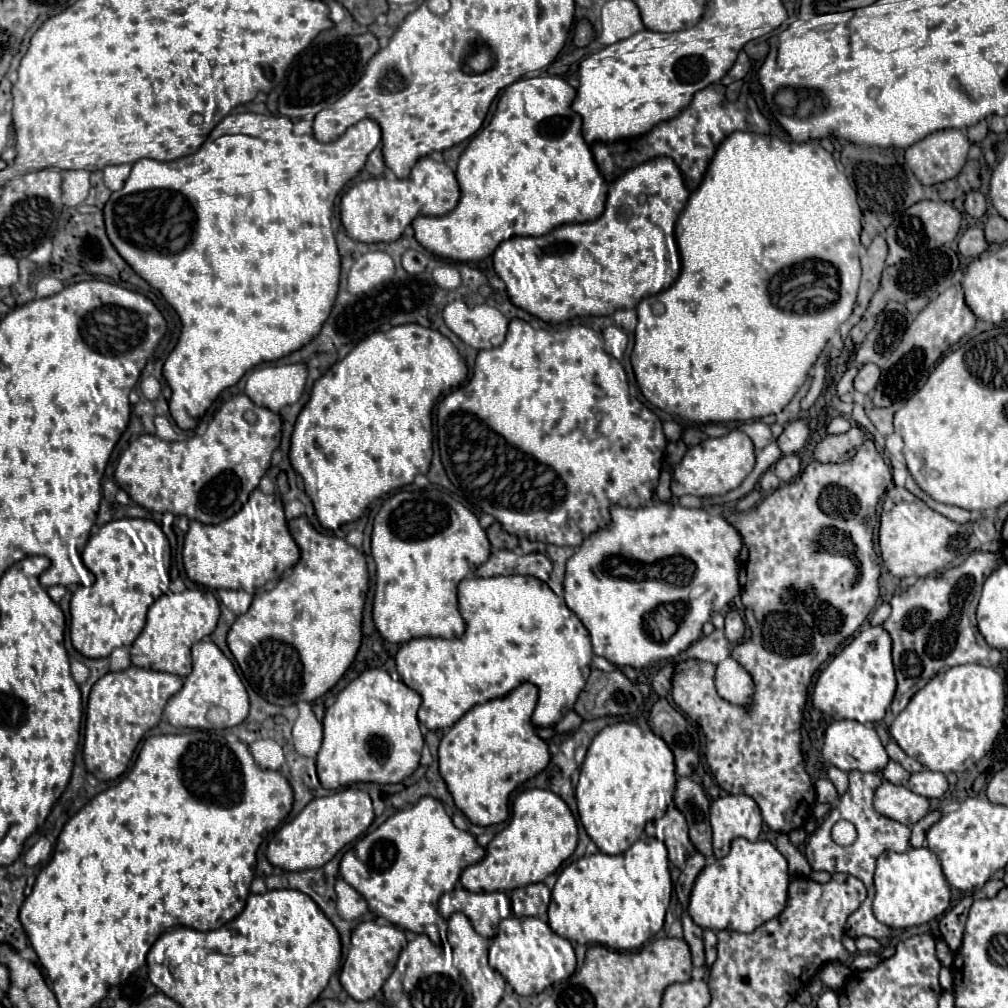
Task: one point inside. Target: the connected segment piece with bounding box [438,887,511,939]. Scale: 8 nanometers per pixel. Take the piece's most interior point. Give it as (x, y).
(485, 910)

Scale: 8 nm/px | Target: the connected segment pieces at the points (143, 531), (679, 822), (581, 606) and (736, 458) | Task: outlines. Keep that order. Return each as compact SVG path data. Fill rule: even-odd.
M120 519L110 521L92 535L82 551L84 565L94 573L96 581L92 587L78 587L70 599L70 639L78 653L90 659L108 657L116 647L130 647L140 635L146 623L148 607L169 589L174 578L179 577L170 545L162 529L148 519Z
M670 806L664 816L649 822L645 827L648 836L662 841L668 849L668 861L676 867L684 867L692 843L688 839L688 825L684 815L675 806Z
M660 501L640 509L612 505L610 523L588 535L568 559L564 599L568 597L566 605L588 629L594 655L608 659L616 667L652 667L656 661L688 649L702 635L702 625L713 611L720 612L740 593L736 567L740 547L742 537L738 531L724 517L708 515L702 507L686 508Z
M730 431L722 437L710 437L686 451L680 465L672 473L672 493L676 497L696 495L696 497L720 497L728 491L740 487L740 483L754 469L754 445L750 437L742 431Z

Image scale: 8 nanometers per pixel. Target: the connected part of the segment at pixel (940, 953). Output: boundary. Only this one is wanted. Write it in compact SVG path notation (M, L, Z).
M942 937L936 939L936 957L938 957L938 961L940 961L944 967L950 967L950 965L952 965L954 955L950 953L950 949L948 949L948 945L946 945L946 941L944 941Z

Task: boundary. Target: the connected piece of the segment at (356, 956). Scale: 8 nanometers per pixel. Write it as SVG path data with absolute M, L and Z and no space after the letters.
M374 921L360 923L352 933L350 949L340 971L340 983L348 991L348 995L356 1001L372 999L394 971L394 961L406 944L404 931L394 925L376 925Z

